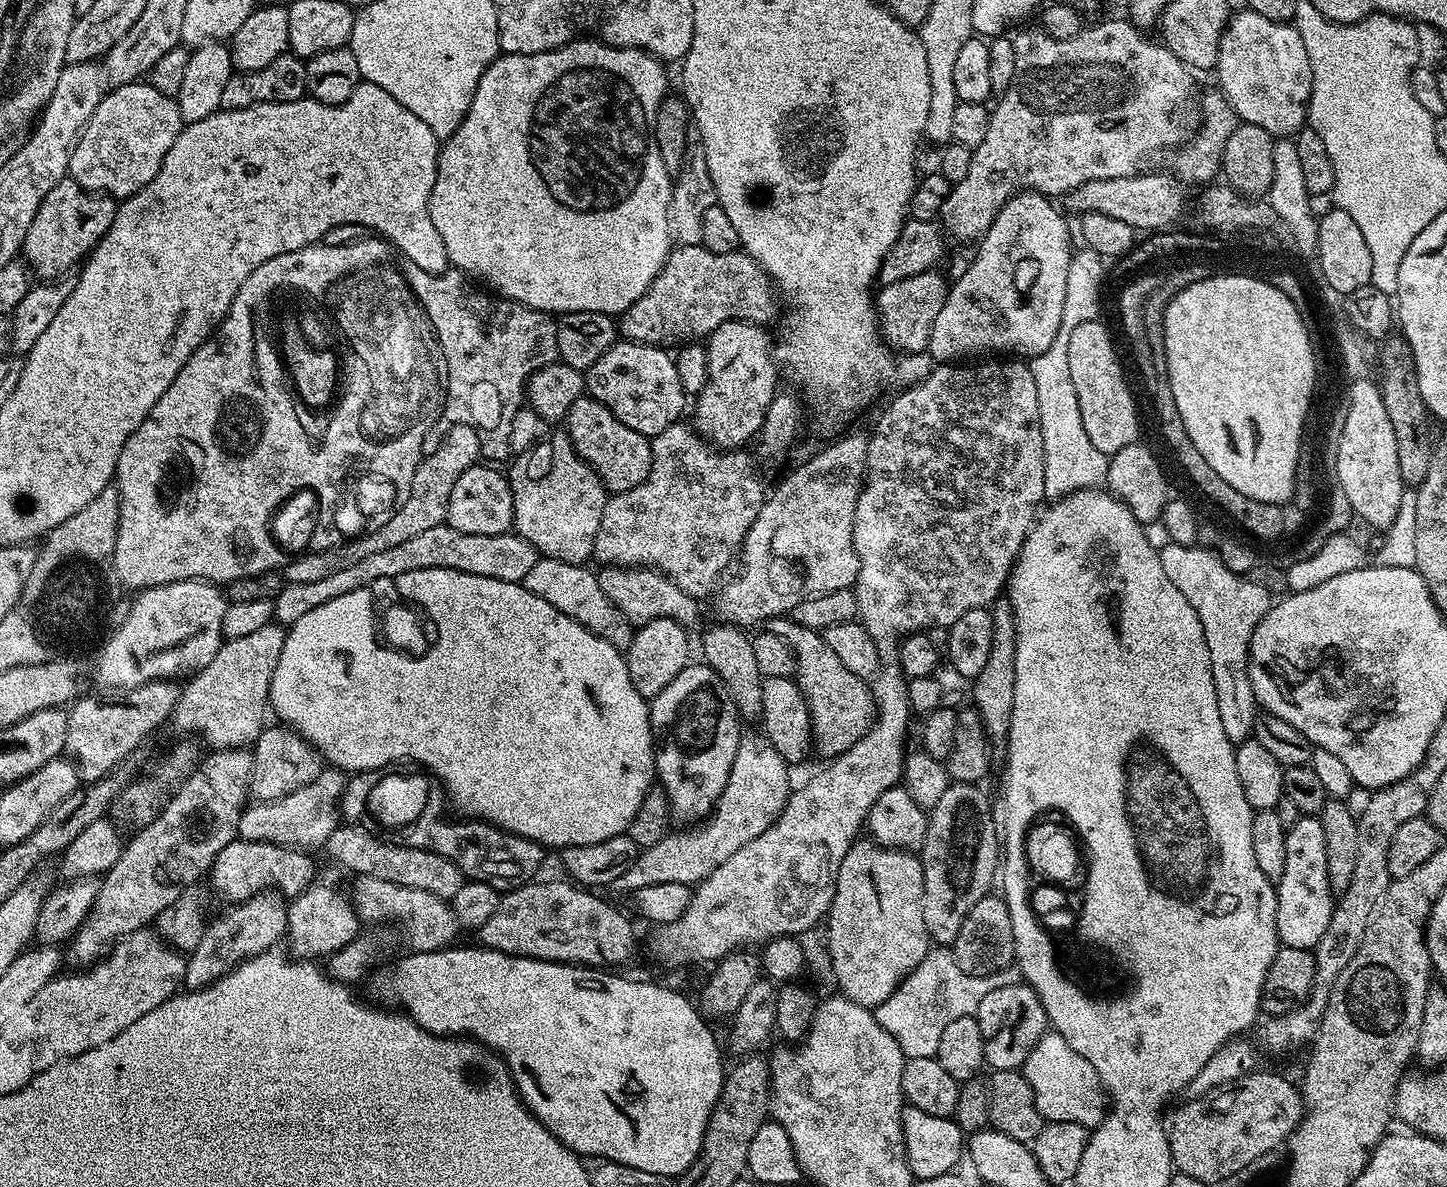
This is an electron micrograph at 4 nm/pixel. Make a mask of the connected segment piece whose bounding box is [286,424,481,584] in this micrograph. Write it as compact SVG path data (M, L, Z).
M453 424L447 430L449 432L441 438L440 445L421 459L410 490L391 515L381 519L381 524L373 532L342 545L340 549L332 548L329 552L318 553L317 556L304 554L293 559L293 564L286 571L287 583L318 582L322 578L330 578L332 572L346 570L346 566L354 566L354 562L362 562L362 558L378 554L378 550L390 550L390 546L398 546L409 538L414 538L414 534L422 534L422 530L430 530L445 523L448 518L450 490L454 490L454 482L458 482L458 478L481 459L480 436L475 430L465 424Z

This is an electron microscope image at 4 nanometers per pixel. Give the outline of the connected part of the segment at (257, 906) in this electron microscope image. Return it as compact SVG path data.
M272 890L254 895L250 899L235 903L229 908L232 909L218 917L214 922L209 921L207 923L201 941L198 942L194 951L189 953L183 981L187 991L205 988L217 981L218 978L225 976L226 973L232 972L241 961L271 951L283 934L285 937L290 926L290 912L287 903L279 893Z

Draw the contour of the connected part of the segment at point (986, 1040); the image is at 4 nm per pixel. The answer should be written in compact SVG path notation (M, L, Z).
M1023 982L993 986L979 1002L975 1017L982 1032L985 1065L993 1071L1015 1071L1023 1067L1029 1050L1037 1044L1049 1025L1041 1000Z

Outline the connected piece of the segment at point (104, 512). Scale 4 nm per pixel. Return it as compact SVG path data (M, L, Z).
M109 486L98 494L98 498L93 498L74 518L66 518L54 531L48 533L43 541L44 549L41 547L36 553L34 570L30 570L30 578L26 578L26 587L29 594L34 594L37 588L40 588L41 581L45 575L52 569L61 557L68 553L85 552L90 556L95 556L99 562L107 561L114 554L116 549L116 539L118 538L118 514L120 513L120 495L114 486Z

